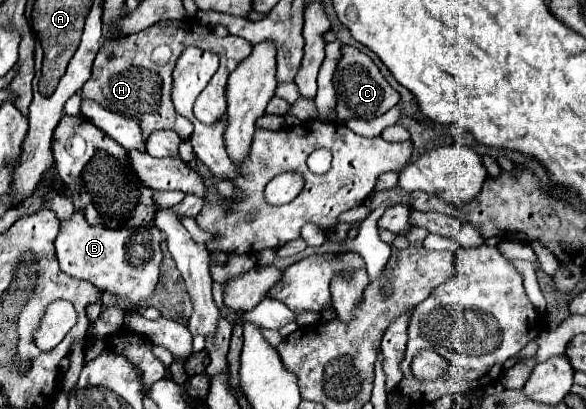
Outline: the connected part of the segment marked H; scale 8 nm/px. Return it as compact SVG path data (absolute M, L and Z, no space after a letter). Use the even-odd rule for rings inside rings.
M174 20L174 22L158 22L150 28L122 36L116 40L106 40L94 60L94 70L90 80L82 86L82 98L94 100L110 112L128 116L136 120L142 128L142 136L148 138L154 130L174 130L184 140L192 136L193 125L180 114L176 114L172 98L170 98L170 72L180 56L180 50L186 46L200 46L212 50L220 56L220 68L214 74L208 88L196 100L196 118L204 124L214 124L226 114L226 80L228 74L238 66L242 58L246 58L252 50L252 44L238 38L226 36L218 38L208 26L198 24L196 20ZM114 54L110 60L108 56Z

